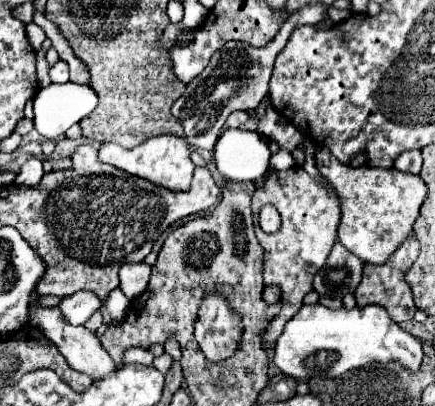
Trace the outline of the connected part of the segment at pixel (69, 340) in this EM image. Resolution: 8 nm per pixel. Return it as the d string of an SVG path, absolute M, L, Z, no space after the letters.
M30 307L30 323L34 327L38 327L60 349L60 353L66 357L66 361L68 361L68 365L72 369L90 375L92 381L106 379L110 373L114 373L118 369L118 365L114 363L114 359L110 357L110 353L106 353L106 349L102 349L98 337L92 331L88 331L86 327L82 327L82 325L80 327L70 325L62 317L62 313L60 313L58 307L46 307L46 309L42 309L42 307Z

